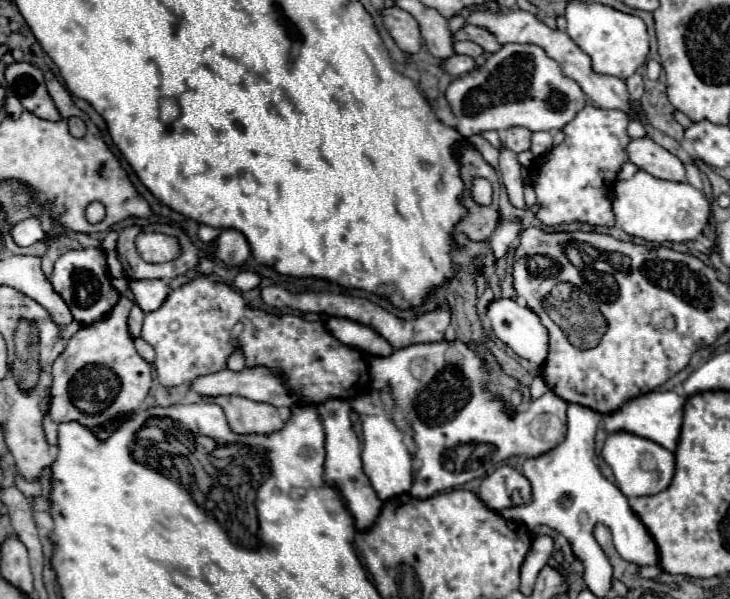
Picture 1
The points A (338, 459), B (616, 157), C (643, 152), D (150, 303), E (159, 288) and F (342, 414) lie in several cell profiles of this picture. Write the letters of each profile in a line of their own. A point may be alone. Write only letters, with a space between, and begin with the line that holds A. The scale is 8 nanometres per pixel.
A F
B
C
D E

